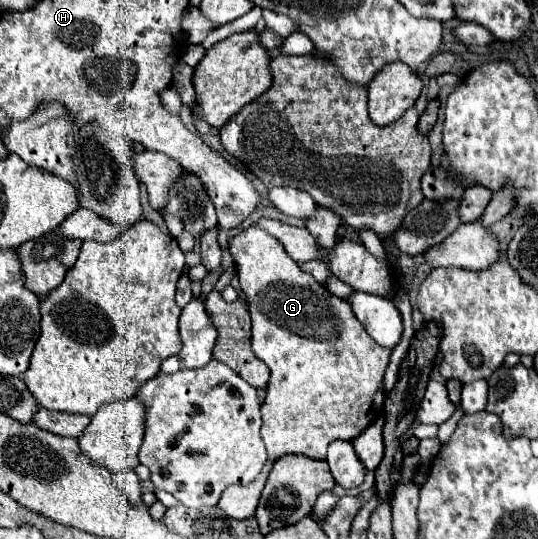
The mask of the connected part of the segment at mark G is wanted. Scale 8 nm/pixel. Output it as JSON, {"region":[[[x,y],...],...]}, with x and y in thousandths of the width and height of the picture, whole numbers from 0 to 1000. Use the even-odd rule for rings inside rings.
{"region":[[[463,421],[448,436],[433,440],[426,447],[426,466],[441,484],[441,510],[470,592],[470,655],[504,688],[496,737],[485,751],[485,811],[496,829],[496,859],[485,881],[474,885],[463,900],[429,900],[418,907],[403,937],[426,959],[455,963],[474,952],[496,881],[519,848],[533,840],[567,840],[578,852],[608,852],[608,829],[615,818],[656,818],[712,766],[712,692],[723,673],[727,647],[701,640],[678,618],[671,596],[656,588],[652,566],[641,555],[615,547],[597,525],[582,518],[582,510],[559,503],[552,488],[530,469],[522,451],[485,421]]]}

